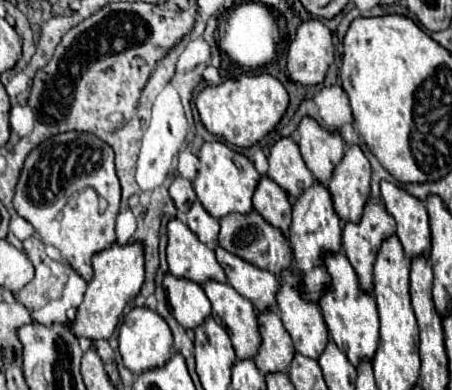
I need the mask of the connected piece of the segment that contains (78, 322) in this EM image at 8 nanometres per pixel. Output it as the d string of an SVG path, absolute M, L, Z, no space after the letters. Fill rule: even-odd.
M138 243L126 247L112 245L92 257L92 267L94 267L94 277L88 283L84 301L76 309L76 317L70 321L70 331L78 339L84 337L88 341L98 341L98 339L108 339L114 333L126 303L140 293L140 287L144 283L142 245Z

